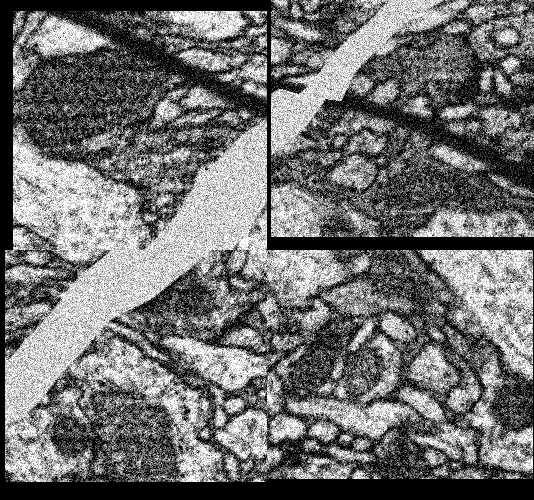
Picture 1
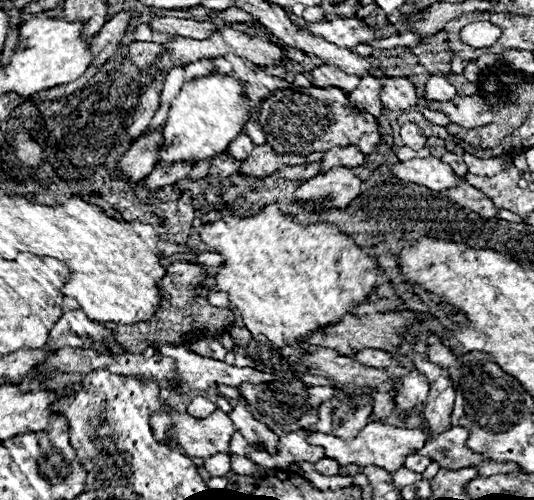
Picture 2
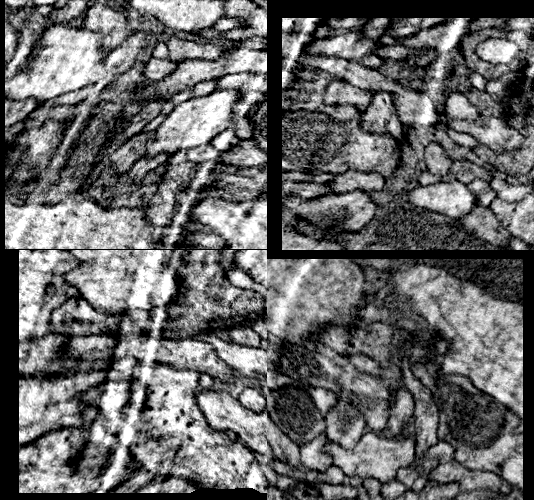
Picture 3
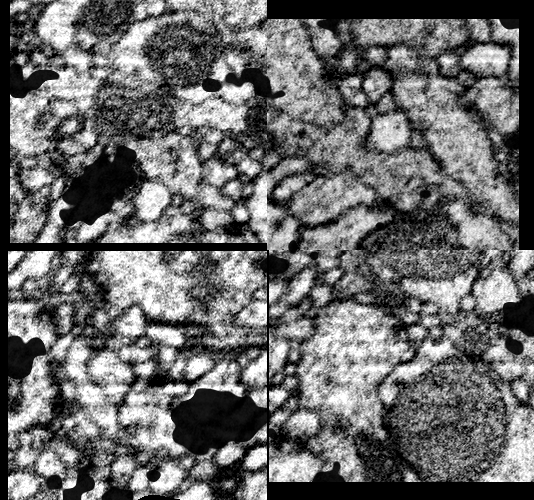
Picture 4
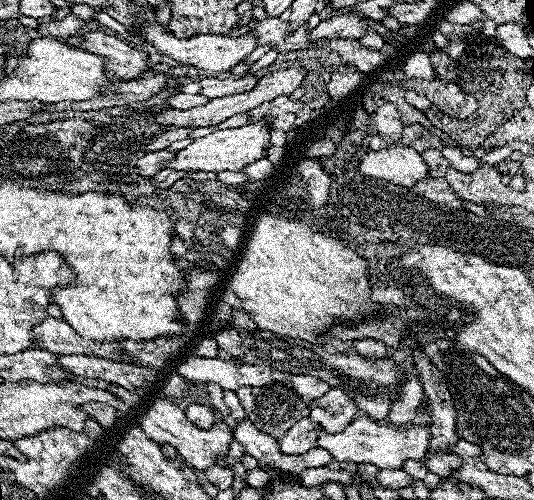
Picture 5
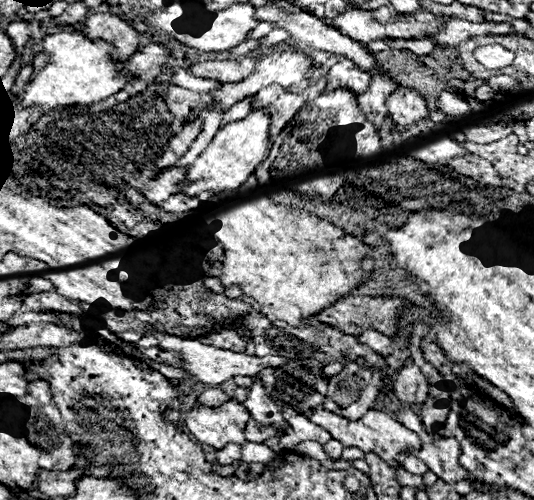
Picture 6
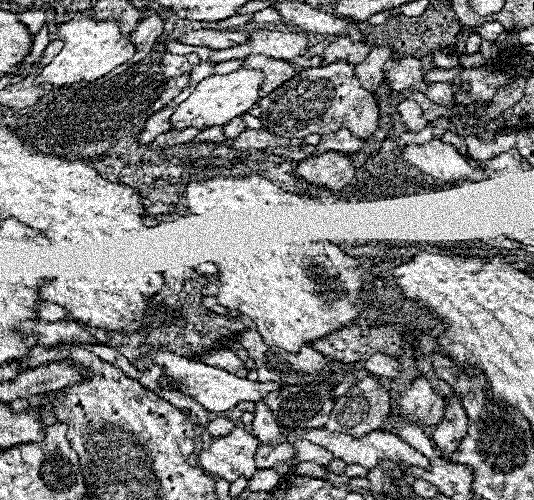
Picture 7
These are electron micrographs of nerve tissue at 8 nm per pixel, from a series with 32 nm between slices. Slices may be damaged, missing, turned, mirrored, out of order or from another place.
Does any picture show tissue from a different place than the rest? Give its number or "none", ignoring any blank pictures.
4

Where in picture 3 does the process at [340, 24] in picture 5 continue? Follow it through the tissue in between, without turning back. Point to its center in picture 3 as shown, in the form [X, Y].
[352, 47]

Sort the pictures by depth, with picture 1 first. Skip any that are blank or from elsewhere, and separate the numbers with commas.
1, 7, 6, 2, 3, 5

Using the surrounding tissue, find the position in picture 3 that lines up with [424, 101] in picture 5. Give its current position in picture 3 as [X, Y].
[468, 138]

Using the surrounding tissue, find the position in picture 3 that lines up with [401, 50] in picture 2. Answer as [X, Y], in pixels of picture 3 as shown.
[414, 62]

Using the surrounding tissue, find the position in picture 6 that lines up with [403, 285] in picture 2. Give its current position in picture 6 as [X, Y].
[402, 272]

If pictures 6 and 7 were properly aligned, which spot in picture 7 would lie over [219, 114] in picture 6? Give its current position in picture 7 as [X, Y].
[203, 72]

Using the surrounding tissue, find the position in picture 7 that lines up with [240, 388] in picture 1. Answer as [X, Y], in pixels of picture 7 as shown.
[223, 410]

